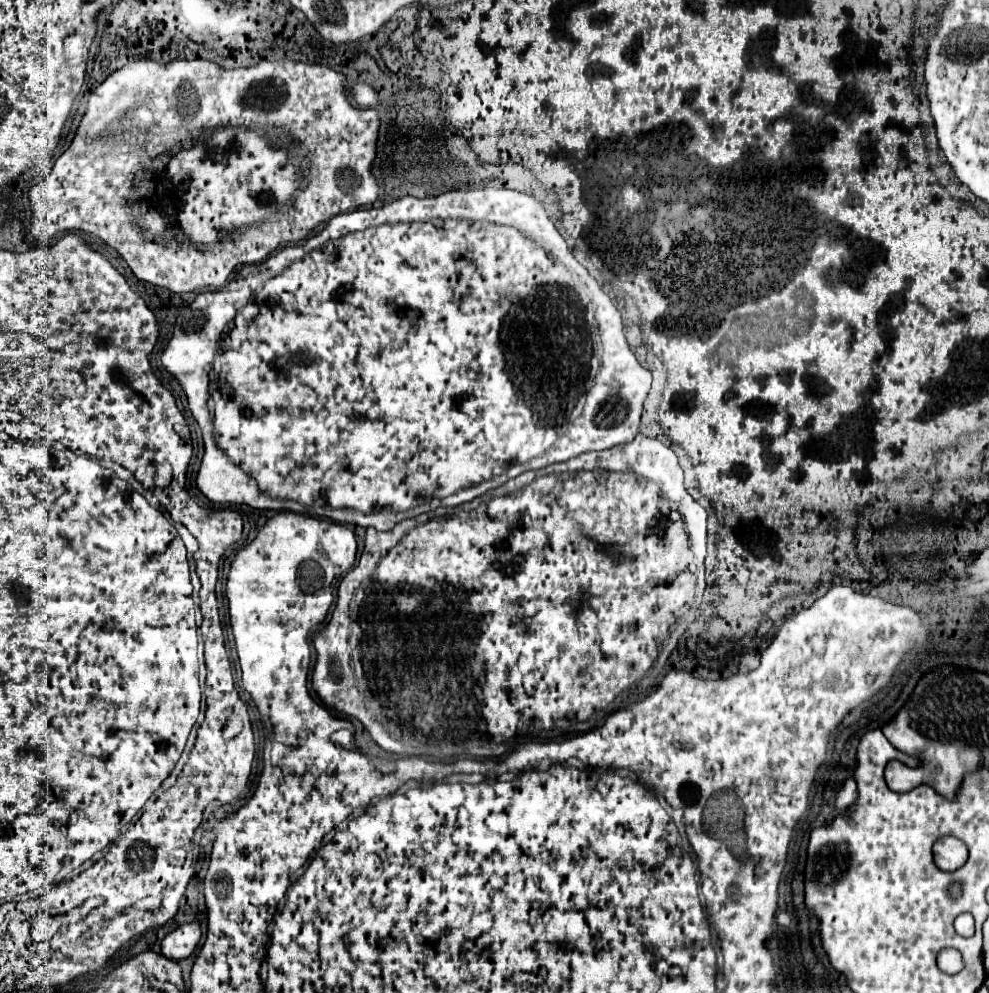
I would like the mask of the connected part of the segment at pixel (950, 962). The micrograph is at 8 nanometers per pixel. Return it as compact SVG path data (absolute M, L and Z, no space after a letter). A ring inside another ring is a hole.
M943 949L937 956L937 965L947 974L957 974L964 968L964 962L959 951Z

